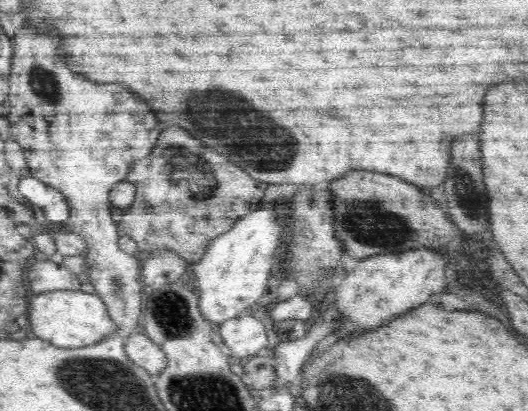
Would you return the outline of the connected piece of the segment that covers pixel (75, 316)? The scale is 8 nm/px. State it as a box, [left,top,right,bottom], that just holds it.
[27,287,120,349]

